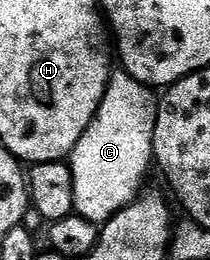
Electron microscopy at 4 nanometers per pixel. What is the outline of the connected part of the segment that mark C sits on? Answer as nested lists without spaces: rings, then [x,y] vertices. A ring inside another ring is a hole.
[[[125,71],[111,72],[110,82],[102,96],[100,107],[96,111],[96,115],[92,119],[92,123],[88,123],[88,131],[84,131],[84,135],[80,135],[80,143],[76,143],[76,147],[70,153],[68,164],[70,166],[70,175],[72,177],[72,191],[74,192],[74,213],[77,216],[88,219],[93,225],[99,227],[106,224],[110,218],[114,217],[124,207],[128,207],[133,201],[138,200],[140,194],[143,192],[142,184],[146,181],[146,176],[150,173],[150,165],[152,169],[152,162],[154,161],[154,115],[156,112],[156,97],[147,86],[140,84],[132,74]]]

